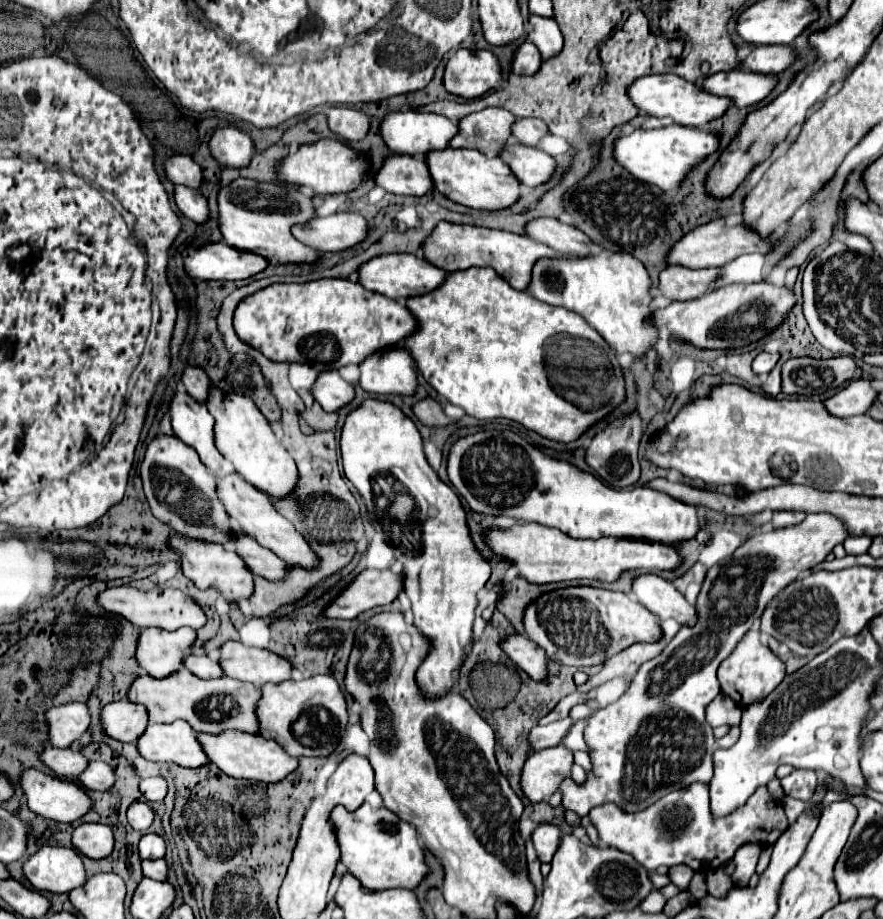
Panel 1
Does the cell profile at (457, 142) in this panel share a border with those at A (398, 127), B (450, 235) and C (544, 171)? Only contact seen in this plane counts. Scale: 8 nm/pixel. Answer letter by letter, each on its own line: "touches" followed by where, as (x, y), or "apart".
A: touches (454, 135)
B: apart
C: touches (504, 147)

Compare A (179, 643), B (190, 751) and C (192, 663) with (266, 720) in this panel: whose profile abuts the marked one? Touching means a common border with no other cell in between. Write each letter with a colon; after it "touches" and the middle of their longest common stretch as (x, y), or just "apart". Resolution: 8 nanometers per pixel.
A: apart
B: apart
C: apart

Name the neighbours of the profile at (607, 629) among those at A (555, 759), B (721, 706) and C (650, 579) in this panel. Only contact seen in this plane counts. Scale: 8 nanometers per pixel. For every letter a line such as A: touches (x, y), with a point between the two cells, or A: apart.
A: apart
B: apart
C: touches (644, 607)

